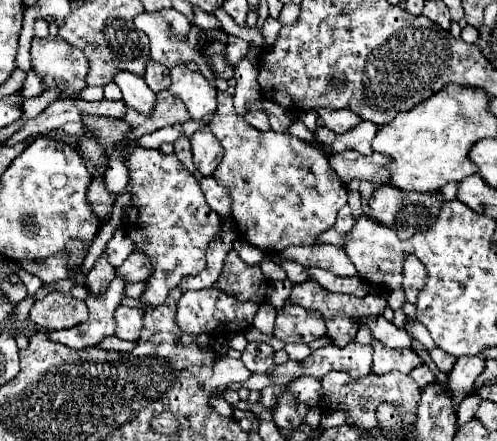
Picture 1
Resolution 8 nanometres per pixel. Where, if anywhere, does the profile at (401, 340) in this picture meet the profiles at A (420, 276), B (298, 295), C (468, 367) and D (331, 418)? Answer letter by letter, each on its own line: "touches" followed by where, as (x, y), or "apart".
A: apart
B: touches (368, 316)
C: apart
D: apart

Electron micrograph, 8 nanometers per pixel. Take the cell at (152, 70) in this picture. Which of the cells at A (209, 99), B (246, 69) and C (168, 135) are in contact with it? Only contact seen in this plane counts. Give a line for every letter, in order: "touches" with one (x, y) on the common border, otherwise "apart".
A: touches (170, 79)
B: apart
C: apart

